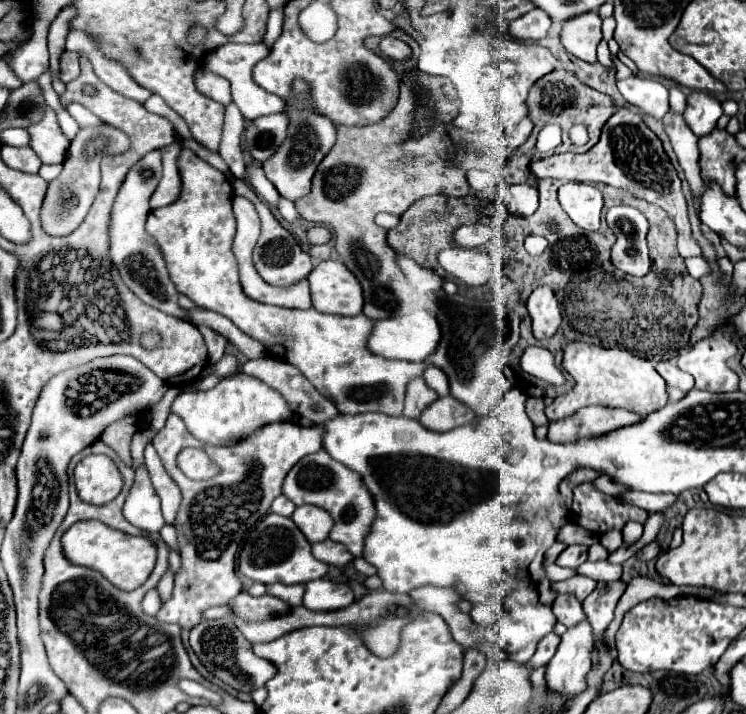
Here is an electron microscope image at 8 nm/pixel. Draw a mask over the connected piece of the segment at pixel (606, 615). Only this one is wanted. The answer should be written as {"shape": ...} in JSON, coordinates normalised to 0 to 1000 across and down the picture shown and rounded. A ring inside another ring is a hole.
{"shape":[[[834,812],[802,815],[796,829],[780,843],[783,860],[788,863],[788,871],[794,874],[799,891],[804,891],[820,871],[826,843],[836,832],[836,826],[839,826],[839,815],[834,815]]]}

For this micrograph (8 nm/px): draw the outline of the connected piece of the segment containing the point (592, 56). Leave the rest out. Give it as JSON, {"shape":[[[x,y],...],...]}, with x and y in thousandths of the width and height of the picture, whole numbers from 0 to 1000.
{"shape":[[[786,17],[780,22],[772,22],[769,28],[761,28],[761,34],[756,34],[751,45],[753,64],[783,87],[802,87],[799,67],[807,56],[804,36],[807,28],[799,17]]]}

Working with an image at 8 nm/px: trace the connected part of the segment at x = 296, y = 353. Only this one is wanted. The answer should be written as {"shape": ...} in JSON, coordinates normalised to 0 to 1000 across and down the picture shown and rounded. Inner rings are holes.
{"shape":[[[252,207],[244,210],[239,232],[244,246],[241,277],[228,289],[204,294],[196,311],[196,325],[209,336],[236,406],[252,415],[263,429],[308,445],[327,468],[397,513],[432,555],[448,563],[453,577],[512,577],[520,583],[539,583],[544,538],[550,529],[563,527],[571,510],[501,499],[491,487],[499,448],[488,440],[453,443],[432,440],[421,431],[397,434],[335,420],[324,409],[316,364],[311,359],[316,305],[311,297],[314,266],[308,252]]]}

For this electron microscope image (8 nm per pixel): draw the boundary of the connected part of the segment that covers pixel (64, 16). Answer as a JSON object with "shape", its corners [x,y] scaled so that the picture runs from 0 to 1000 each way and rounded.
{"shape":[[[91,8],[86,11],[78,25],[70,31],[67,36],[67,45],[64,45],[64,70],[67,70],[67,106],[70,106],[70,120],[78,132],[83,132],[88,126],[88,120],[83,118],[83,112],[78,112],[78,104],[80,104],[80,92],[78,92],[78,84],[80,84],[80,76],[86,73],[86,56],[88,56],[88,48],[91,48],[91,31],[99,25],[99,11]]]}

